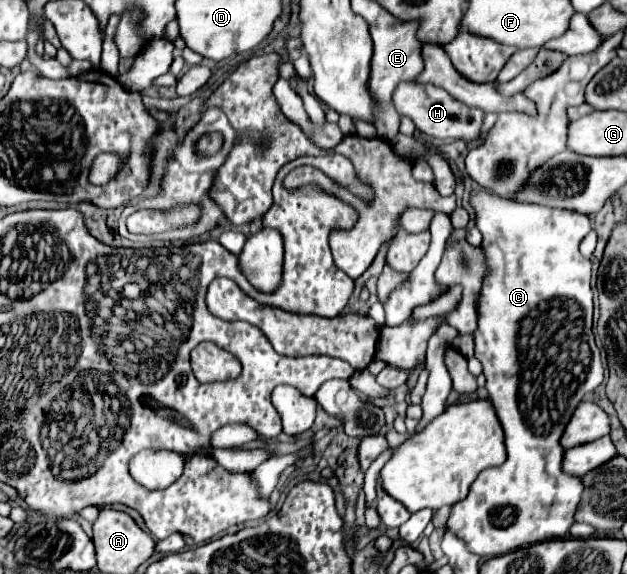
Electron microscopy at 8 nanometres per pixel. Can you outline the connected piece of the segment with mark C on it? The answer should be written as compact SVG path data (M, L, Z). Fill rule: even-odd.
M471 191L469 203L475 211L475 227L481 231L483 241L481 241L481 249L485 253L485 265L487 265L487 275L483 279L483 287L481 287L481 295L477 301L477 311L479 311L479 323L477 329L473 333L475 337L475 357L481 361L483 365L483 375L487 377L487 391L489 391L489 399L497 411L497 417L501 421L501 427L505 431L505 449L507 449L507 459L503 465L499 467L489 467L485 471L481 471L481 475L477 477L477 481L473 481L469 495L453 505L451 517L449 517L449 531L453 531L457 537L461 537L471 553L477 553L481 557L497 557L497 555L505 555L511 553L515 549L539 543L539 541L547 541L547 539L561 539L567 537L569 527L573 525L573 515L575 509L579 505L581 493L583 493L583 483L579 477L567 475L561 471L561 461L563 461L563 447L559 445L559 439L565 431L565 423L569 421L569 417L573 415L575 407L581 403L581 399L595 391L601 381L603 381L603 365L601 365L601 357L599 357L599 349L595 345L593 333L591 333L591 317L593 317L593 293L591 293L591 261L585 259L579 253L579 243L581 239L591 231L591 223L589 217L579 213L579 211L561 211L561 209L553 209L553 207L545 207L545 205L535 205L535 203L521 203L521 201L509 201L509 199L501 199L493 193L487 191Z

